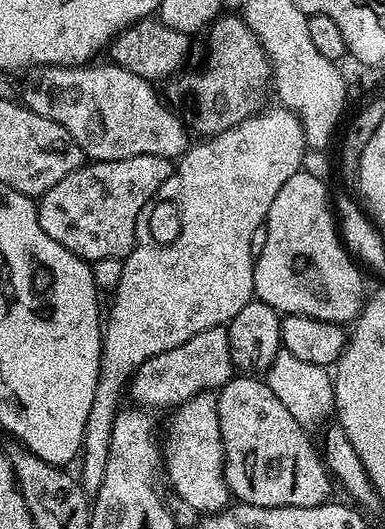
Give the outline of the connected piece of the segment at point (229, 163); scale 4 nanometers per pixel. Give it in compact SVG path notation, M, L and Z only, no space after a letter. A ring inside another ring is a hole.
M266 108L261 111L260 114L253 114L247 120L243 120L239 124L235 124L231 128L227 128L221 134L214 134L212 136L206 137L204 140L198 141L201 142L198 144L190 145L189 149L185 151L184 154L181 155L180 158L176 159L173 175L167 179L164 184L159 188L159 192L157 193L157 197L155 201L149 202L143 208L143 212L139 216L139 220L137 221L137 237L139 241L134 245L133 250L125 259L123 259L121 263L121 275L119 276L119 284L117 285L117 289L112 291L111 298L113 298L113 307L108 307L107 317L103 322L103 337L101 339L101 371L99 372L99 380L97 381L97 387L95 388L95 400L91 400L91 416L87 416L87 428L85 429L85 435L83 436L83 440L81 441L81 452L79 455L79 463L81 462L81 474L79 473L79 481L81 483L81 487L83 488L83 492L88 496L95 496L99 492L99 488L103 484L103 475L107 473L107 460L109 459L109 449L111 448L111 428L113 427L113 420L117 415L117 411L119 407L122 405L121 402L121 394L123 398L123 391L126 389L126 386L129 384L130 380L133 377L133 373L137 371L141 365L143 365L147 360L151 360L151 356L159 356L159 352L167 352L171 348L179 348L179 344L183 344L187 340L191 340L191 336L199 336L199 332L207 332L207 328L215 328L216 326L225 326L229 323L237 315L239 312L239 308L243 308L247 303L254 301L255 295L253 292L253 264L255 261L255 239L258 237L259 231L265 225L265 217L267 216L267 212L271 208L271 200L275 200L275 195L279 192L279 188L283 188L283 184L287 184L287 180L291 180L291 176L295 176L297 171L302 169L303 163L301 162L305 158L305 153L307 153L307 147L305 144L305 133L303 132L303 128L301 127L301 121L297 119L296 114L293 114L291 111L284 108L276 108L277 110L272 110L272 108ZM165 206L169 206L169 214L171 217L177 221L177 235L174 236L173 239L170 240L169 243L164 246L165 238Z

